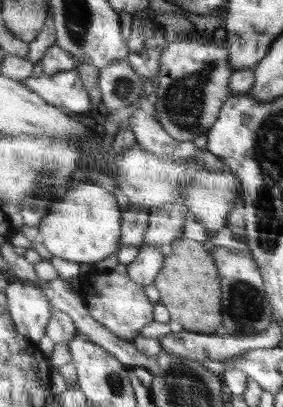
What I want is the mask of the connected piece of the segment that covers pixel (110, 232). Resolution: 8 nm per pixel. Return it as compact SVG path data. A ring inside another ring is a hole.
M86 182L67 189L67 193L51 203L48 213L38 225L42 245L56 257L74 263L94 266L114 255L122 245L120 233L120 207L105 188Z

